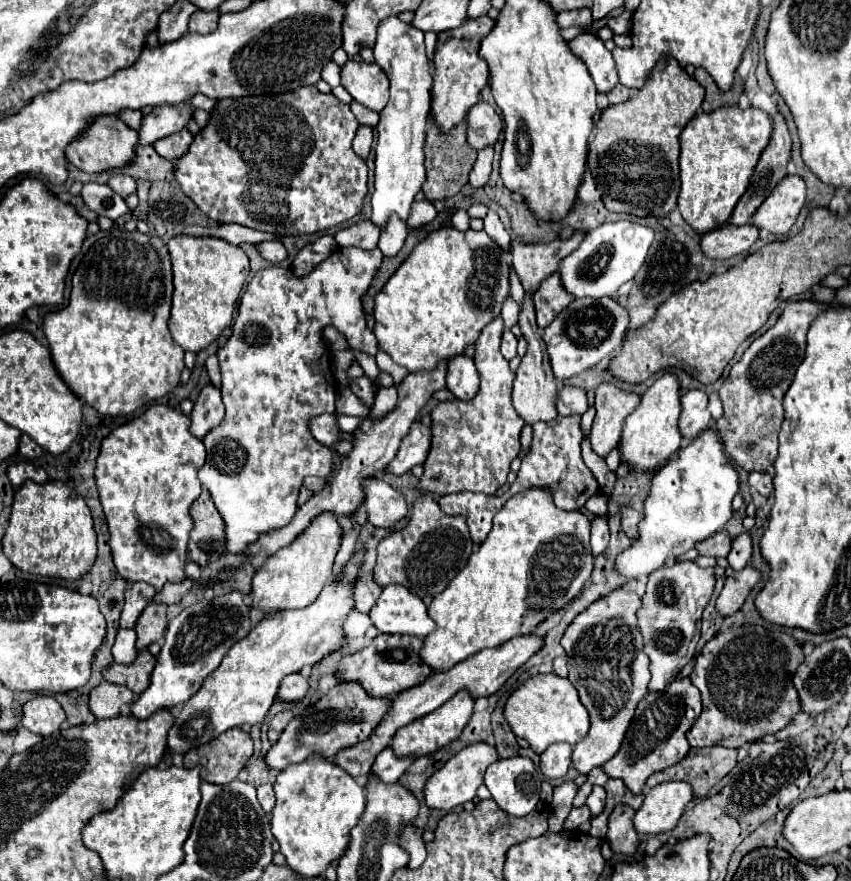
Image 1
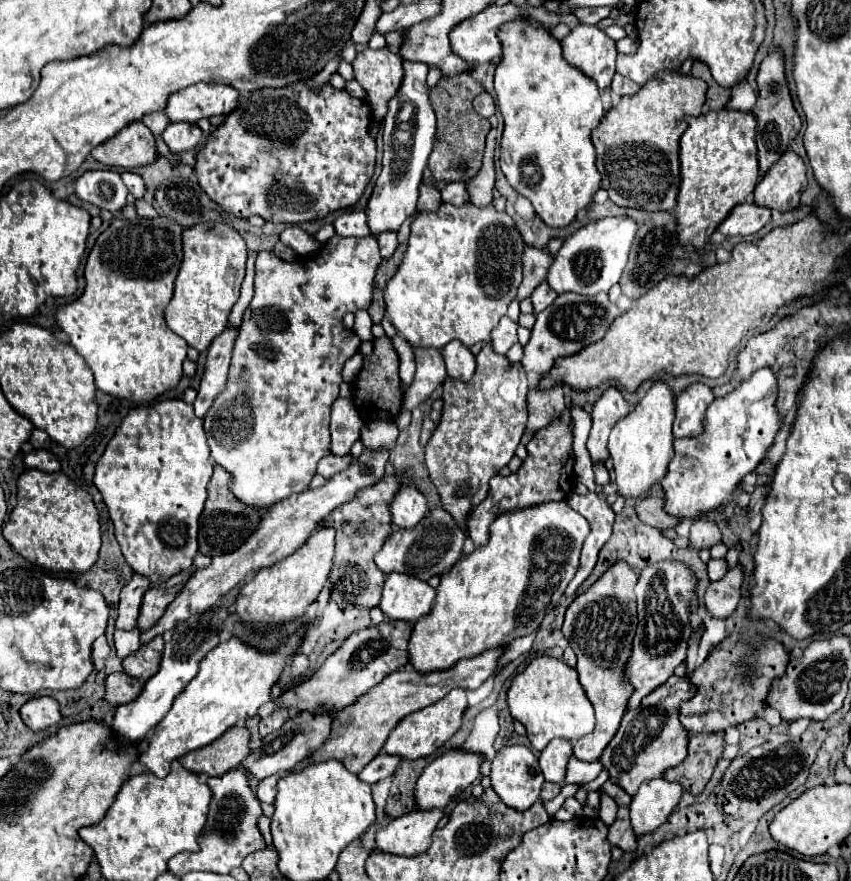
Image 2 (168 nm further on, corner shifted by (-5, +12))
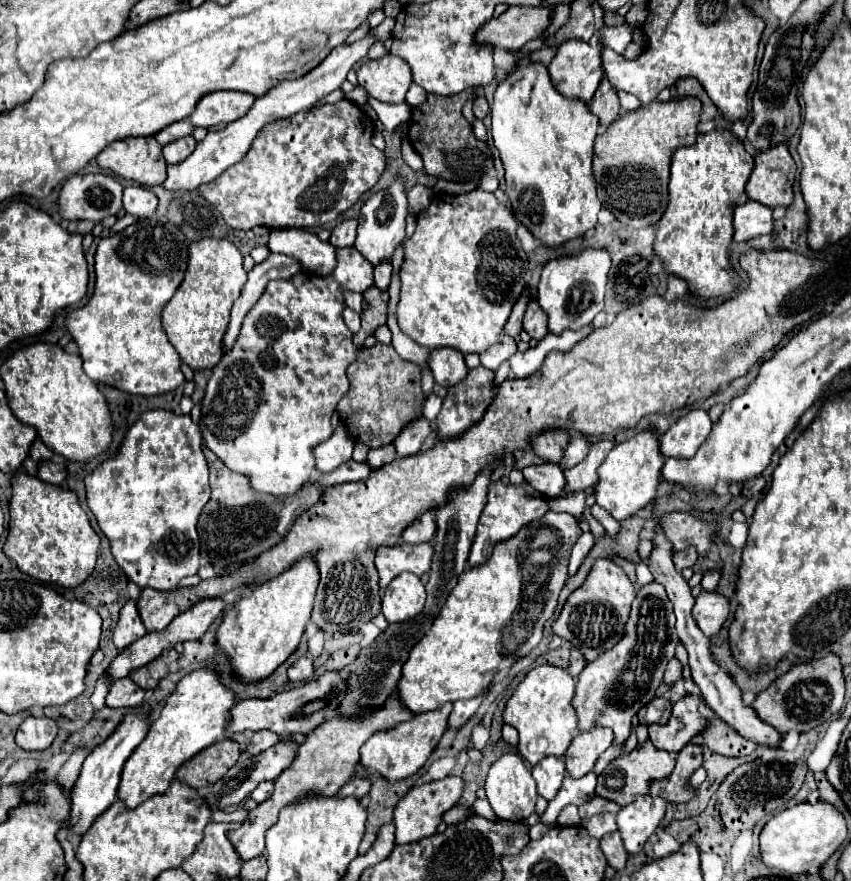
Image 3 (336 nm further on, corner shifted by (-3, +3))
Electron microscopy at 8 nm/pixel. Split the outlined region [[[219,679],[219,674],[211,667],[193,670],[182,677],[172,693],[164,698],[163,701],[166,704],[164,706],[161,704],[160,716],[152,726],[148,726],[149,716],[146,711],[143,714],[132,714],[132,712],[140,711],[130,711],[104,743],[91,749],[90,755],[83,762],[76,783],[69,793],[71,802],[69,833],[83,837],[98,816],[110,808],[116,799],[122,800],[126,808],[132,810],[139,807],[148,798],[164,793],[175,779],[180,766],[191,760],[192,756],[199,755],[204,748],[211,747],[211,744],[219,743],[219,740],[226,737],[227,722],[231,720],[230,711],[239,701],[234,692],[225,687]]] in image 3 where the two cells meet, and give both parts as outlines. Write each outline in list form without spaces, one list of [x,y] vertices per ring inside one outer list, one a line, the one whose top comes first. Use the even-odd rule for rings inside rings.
[[[211,667],[193,670],[182,677],[172,693],[164,698],[166,704],[161,704],[158,720],[149,727],[146,737],[122,768],[117,799],[122,800],[128,810],[167,791],[180,766],[226,737],[230,711],[239,701],[219,679],[219,674]]]
[[[130,711],[128,712],[127,716],[125,716],[124,720],[121,722],[114,733],[112,733],[106,741],[96,748],[91,749],[91,753],[87,758],[85,758],[83,762],[82,769],[78,778],[76,779],[76,783],[74,787],[69,793],[70,802],[71,802],[71,809],[69,815],[69,833],[74,836],[81,836],[83,837],[88,830],[92,827],[92,824],[95,823],[98,816],[105,812],[106,809],[110,808],[112,804],[117,799],[118,793],[118,786],[120,784],[120,775],[122,772],[122,768],[126,763],[126,760],[130,758],[134,749],[144,738],[149,730],[149,722],[148,722],[148,715],[147,712],[144,711],[143,714],[132,714],[132,712],[140,712],[140,711]]]

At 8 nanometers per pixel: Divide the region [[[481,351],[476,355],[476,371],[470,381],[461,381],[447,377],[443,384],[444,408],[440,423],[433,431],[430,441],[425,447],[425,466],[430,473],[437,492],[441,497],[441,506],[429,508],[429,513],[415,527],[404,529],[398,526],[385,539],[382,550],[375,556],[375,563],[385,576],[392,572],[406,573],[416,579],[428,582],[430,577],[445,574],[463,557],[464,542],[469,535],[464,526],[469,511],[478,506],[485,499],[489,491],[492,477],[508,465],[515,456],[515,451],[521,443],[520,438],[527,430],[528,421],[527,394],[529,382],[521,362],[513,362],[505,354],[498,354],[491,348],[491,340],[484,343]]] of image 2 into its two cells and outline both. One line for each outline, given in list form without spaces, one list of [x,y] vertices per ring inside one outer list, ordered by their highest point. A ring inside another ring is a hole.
[[[491,340],[484,343],[481,351],[476,355],[476,371],[470,381],[461,381],[447,377],[443,384],[444,408],[440,423],[433,431],[430,441],[425,447],[425,466],[430,473],[437,492],[441,497],[441,507],[451,513],[454,520],[463,526],[469,511],[478,506],[485,499],[489,491],[492,477],[508,465],[515,456],[515,451],[521,443],[520,438],[527,430],[528,421],[527,394],[529,382],[521,362],[513,362],[505,354],[498,354],[491,348]]]
[[[444,507],[429,508],[429,513],[415,527],[404,529],[398,526],[385,539],[382,550],[375,556],[375,563],[385,576],[392,572],[406,573],[416,579],[428,582],[430,577],[445,574],[452,566],[463,557],[464,542],[469,535],[465,526],[459,526],[451,513]]]

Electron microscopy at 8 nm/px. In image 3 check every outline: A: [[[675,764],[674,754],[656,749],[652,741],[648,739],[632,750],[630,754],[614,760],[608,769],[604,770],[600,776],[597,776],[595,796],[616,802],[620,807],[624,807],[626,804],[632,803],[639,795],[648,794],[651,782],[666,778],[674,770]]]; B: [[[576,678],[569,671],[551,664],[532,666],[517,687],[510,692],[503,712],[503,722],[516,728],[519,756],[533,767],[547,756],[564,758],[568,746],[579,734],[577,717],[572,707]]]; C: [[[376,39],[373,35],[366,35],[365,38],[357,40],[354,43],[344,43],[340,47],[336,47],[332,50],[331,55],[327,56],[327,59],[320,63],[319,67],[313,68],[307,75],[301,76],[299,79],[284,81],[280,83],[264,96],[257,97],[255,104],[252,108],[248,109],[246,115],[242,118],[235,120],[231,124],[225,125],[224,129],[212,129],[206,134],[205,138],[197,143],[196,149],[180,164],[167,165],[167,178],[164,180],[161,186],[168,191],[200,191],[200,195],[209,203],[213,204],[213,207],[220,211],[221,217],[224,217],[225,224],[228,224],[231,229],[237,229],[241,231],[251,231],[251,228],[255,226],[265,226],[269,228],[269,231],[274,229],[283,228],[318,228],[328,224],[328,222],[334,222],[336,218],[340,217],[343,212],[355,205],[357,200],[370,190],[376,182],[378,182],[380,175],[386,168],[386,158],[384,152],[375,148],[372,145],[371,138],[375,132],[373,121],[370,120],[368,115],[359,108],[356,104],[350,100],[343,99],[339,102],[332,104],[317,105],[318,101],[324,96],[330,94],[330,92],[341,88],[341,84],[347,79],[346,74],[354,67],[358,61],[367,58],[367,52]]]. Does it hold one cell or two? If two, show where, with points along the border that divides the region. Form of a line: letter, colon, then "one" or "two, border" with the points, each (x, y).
A: one
B: one
C: two, border (316, 105), (266, 123), (257, 132), (242, 157), (218, 177), (196, 188)

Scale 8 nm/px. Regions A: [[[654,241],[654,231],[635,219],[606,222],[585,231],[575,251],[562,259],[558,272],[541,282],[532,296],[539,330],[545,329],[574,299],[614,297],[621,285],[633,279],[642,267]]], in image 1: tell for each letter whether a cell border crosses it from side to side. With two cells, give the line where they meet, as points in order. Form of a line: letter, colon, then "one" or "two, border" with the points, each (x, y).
A: two, border (558, 272), (557, 277), (560, 284), (574, 298)

